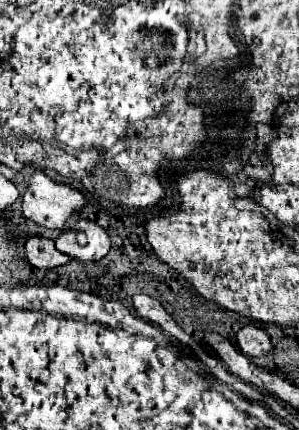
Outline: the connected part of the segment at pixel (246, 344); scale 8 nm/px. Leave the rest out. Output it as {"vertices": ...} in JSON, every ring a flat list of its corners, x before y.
{"vertices":[[253,324,243,326,237,332,237,344,239,344,241,352,249,358,261,358,261,356,269,354,269,350,273,348,269,334,265,330,253,326]]}

